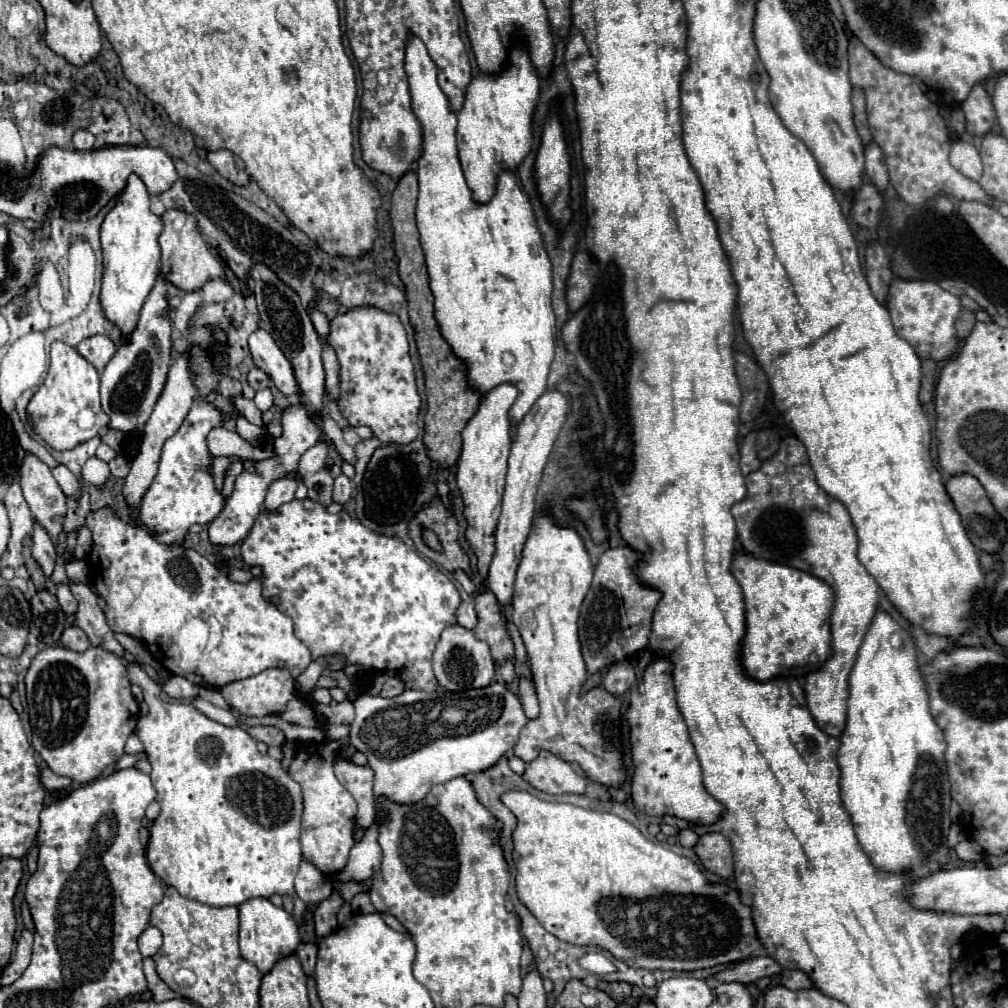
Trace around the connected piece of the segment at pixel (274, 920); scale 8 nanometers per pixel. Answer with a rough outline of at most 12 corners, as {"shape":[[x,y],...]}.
{"shape":[[267,898],[239,906],[241,956],[259,972],[299,944],[297,924]]}

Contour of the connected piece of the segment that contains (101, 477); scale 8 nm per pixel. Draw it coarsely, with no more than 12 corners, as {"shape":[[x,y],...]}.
{"shape":[[89,458],[82,468],[82,480],[103,488],[109,480],[107,462]]}

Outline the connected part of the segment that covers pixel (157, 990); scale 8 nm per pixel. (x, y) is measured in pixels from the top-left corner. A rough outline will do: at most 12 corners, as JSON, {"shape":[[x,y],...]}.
{"shape":[[153,958],[143,960],[145,978],[153,1000],[179,998],[159,978]]}

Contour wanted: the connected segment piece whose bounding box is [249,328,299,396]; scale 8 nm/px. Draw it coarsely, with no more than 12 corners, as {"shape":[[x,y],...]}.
{"shape":[[265,330],[249,336],[253,364],[283,394],[299,394],[289,360]]}

